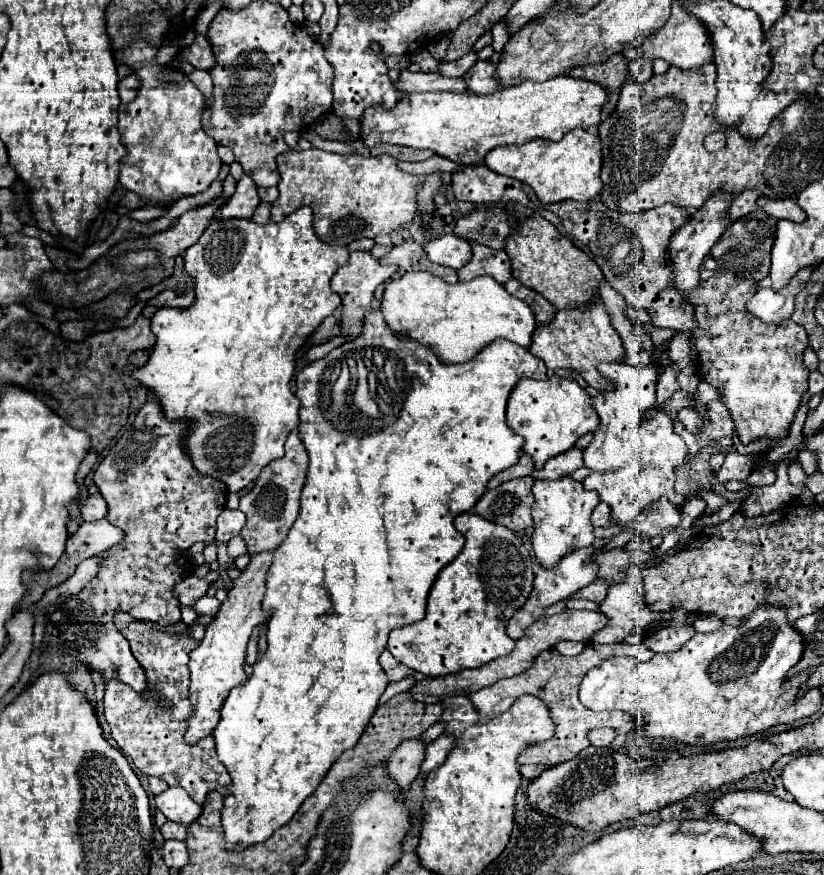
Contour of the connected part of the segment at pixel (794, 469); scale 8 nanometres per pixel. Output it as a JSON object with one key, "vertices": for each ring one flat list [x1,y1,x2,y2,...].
{"vertices":[[793,461,793,465,789,465,789,481,791,481,793,485,801,487,801,485,805,483,805,479,807,479,807,475,805,475,801,463,799,463,799,461]]}

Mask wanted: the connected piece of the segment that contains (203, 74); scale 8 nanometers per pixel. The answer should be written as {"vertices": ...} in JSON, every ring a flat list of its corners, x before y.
{"vertices":[[193,71,193,73,189,73,187,77,193,79,193,83,199,87,199,91,201,91,207,99,211,97,213,83,211,83,211,75,209,75,209,71]]}

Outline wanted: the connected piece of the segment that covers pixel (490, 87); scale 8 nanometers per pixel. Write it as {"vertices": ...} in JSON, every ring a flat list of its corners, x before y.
{"vertices":[[477,61,461,79,467,85,467,93,479,93,489,95,499,89,499,83,495,79,495,65,489,61]]}

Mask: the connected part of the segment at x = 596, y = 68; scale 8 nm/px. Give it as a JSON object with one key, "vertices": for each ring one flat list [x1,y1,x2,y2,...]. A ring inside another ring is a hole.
{"vertices":[[617,53,613,55,609,61,605,63,597,63,597,65,585,65,585,67,575,67,571,69,567,75,575,77,575,79,585,79,585,81,595,81,599,85,603,85,607,91,613,91,613,89,619,89,625,79,629,77,627,75,627,59]]}

